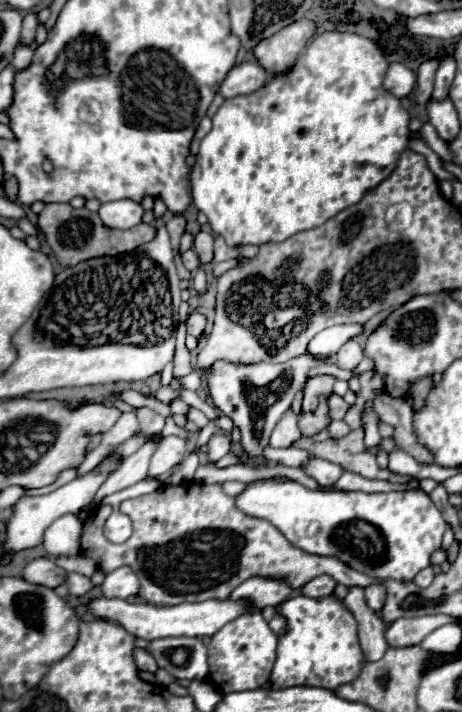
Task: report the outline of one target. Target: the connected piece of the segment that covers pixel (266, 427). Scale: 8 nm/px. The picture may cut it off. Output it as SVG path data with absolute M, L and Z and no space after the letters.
M304 354L294 360L288 360L286 364L250 364L250 366L214 364L214 368L206 374L212 404L222 414L232 418L236 428L240 428L242 446L246 450L248 460L256 460L262 454L262 448L268 444L272 428L292 404L294 394L302 388L302 384L306 382L308 370L314 364L320 364L320 362Z

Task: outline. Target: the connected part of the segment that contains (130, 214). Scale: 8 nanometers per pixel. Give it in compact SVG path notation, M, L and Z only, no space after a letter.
M116 200L116 202L106 202L100 206L98 210L102 222L108 228L118 228L118 230L126 230L132 228L136 224L142 222L142 206L134 200Z

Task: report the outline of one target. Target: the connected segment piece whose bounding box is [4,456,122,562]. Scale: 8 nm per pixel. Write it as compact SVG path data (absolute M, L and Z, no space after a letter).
M110 456L106 462L102 462L100 466L96 466L90 474L80 476L80 478L74 478L74 480L68 482L66 486L60 486L60 488L56 488L54 492L50 492L50 494L46 494L46 496L24 496L24 498L20 498L20 500L16 502L16 506L14 506L14 514L12 514L12 518L10 518L10 522L8 522L8 528L6 528L6 536L8 536L8 540L6 540L6 544L4 544L4 548L8 550L6 562L10 560L10 554L12 554L12 552L20 552L20 550L24 550L24 548L32 548L32 546L42 544L44 530L46 530L56 518L64 516L64 514L68 514L68 512L70 512L70 514L78 514L78 510L80 510L82 506L86 506L86 504L94 498L94 492L100 488L102 480L106 480L106 476L108 476L110 472L114 472L114 470L118 468L118 464L122 464L120 458L118 458L118 456Z

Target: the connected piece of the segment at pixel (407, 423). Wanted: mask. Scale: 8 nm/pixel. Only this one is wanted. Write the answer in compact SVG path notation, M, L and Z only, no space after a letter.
M380 394L378 398L374 398L372 406L380 416L380 420L394 428L394 442L400 448L404 448L422 464L434 462L434 456L430 456L430 452L426 452L426 448L422 448L416 442L418 438L414 436L414 430L412 430L412 404L408 396L394 398L390 394Z

